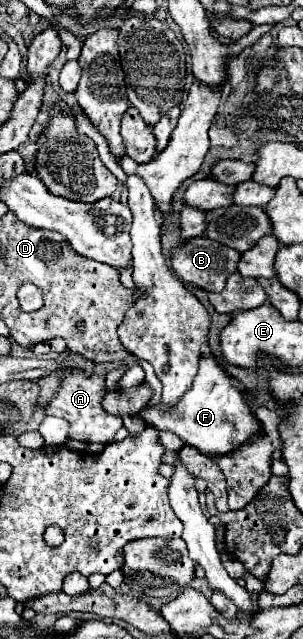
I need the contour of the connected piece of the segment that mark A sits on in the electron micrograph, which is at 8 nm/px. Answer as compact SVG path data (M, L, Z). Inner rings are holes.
M67 369L63 373L63 383L59 391L51 397L51 401L45 407L45 415L61 417L71 423L69 427L69 439L77 439L83 443L111 443L117 429L123 427L123 421L119 415L111 415L101 407L101 401L105 397L105 377L103 375L87 375L83 369Z

